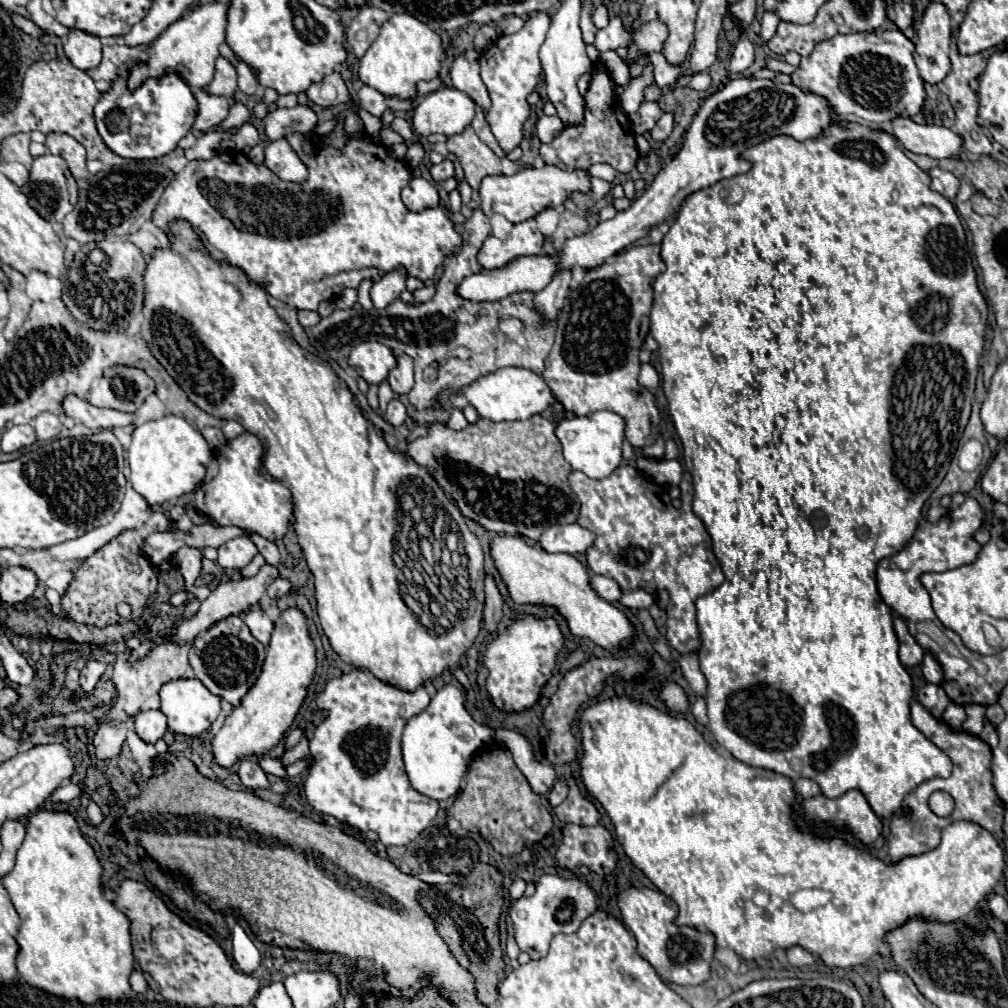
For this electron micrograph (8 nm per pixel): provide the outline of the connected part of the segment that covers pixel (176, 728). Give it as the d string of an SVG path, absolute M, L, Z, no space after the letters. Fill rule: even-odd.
M178 679L170 681L160 689L160 711L168 717L168 729L174 735L198 737L210 729L220 713L220 699L212 695L198 679Z

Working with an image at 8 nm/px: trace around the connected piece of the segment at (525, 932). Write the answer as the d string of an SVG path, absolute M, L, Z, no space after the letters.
M542 875L532 897L520 897L510 907L510 919L516 929L516 943L532 959L542 959L548 953L550 941L558 933L576 933L584 919L596 911L594 891L580 879L564 879L558 875Z

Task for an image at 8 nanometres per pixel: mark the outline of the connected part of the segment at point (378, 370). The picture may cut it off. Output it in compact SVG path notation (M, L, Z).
M368 341L368 343L360 343L352 349L348 363L358 371L358 375L366 383L378 385L388 377L392 367L396 367L396 357L382 343Z

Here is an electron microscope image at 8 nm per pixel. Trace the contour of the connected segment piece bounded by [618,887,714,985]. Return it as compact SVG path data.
M630 887L618 893L618 909L622 923L634 933L638 953L656 969L656 973L670 983L700 985L710 977L710 961L714 955L714 937L710 933L698 933L696 929L676 927L678 907L660 891L646 887Z

